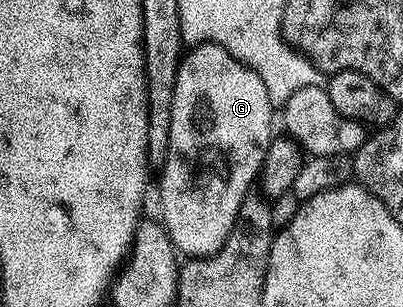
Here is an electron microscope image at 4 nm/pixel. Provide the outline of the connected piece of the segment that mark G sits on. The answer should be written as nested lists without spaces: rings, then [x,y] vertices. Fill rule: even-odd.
[[[195,44],[183,55],[178,66],[174,97],[172,98],[170,145],[168,146],[166,161],[160,165],[162,177],[158,180],[158,204],[162,207],[160,223],[166,229],[167,234],[170,235],[170,240],[174,243],[175,249],[183,257],[197,258],[200,256],[211,256],[220,250],[220,246],[224,246],[224,242],[236,222],[236,214],[240,210],[240,202],[244,202],[244,198],[251,195],[252,188],[250,188],[250,183],[253,180],[255,183],[259,179],[262,171],[262,163],[272,139],[270,127],[273,126],[274,120],[276,124],[276,108],[275,105],[270,103],[268,89],[265,88],[264,82],[260,82],[260,74],[256,74],[251,68],[244,66],[236,58],[232,58],[232,54],[228,54],[228,50],[224,50],[215,44]]]

